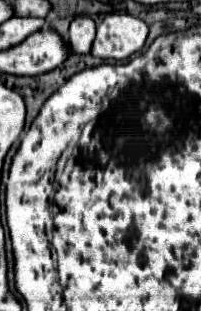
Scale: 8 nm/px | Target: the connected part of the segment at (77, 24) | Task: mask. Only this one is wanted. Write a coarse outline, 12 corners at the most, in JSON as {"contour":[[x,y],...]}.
{"contour":[[90,17],[70,23],[68,43],[72,53],[88,55],[96,23]]}

